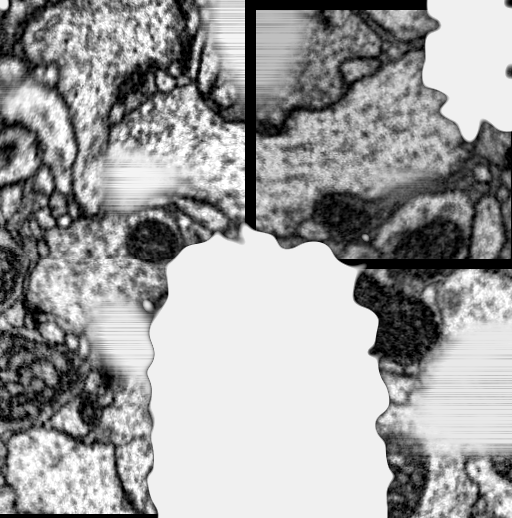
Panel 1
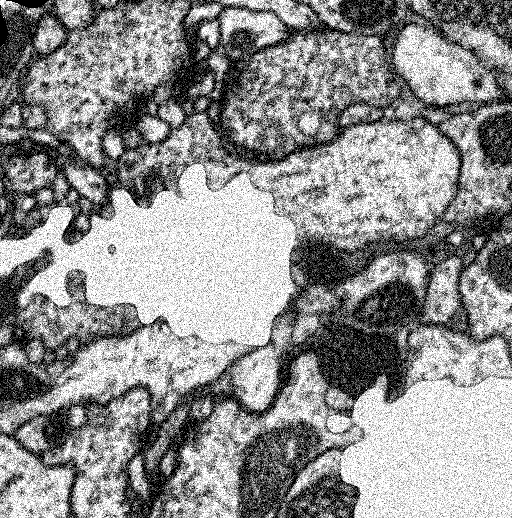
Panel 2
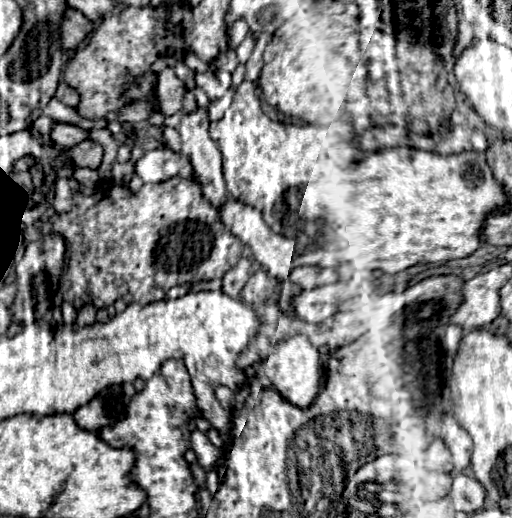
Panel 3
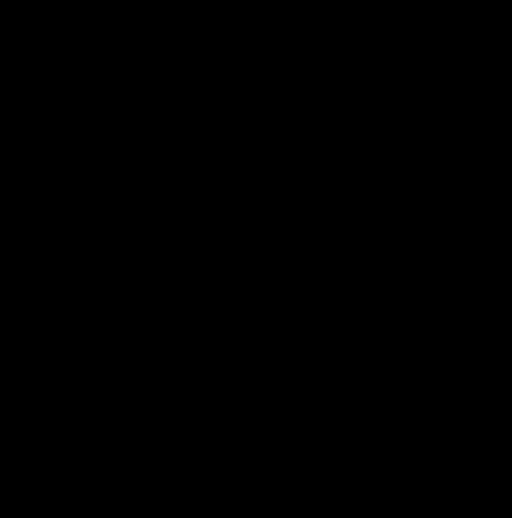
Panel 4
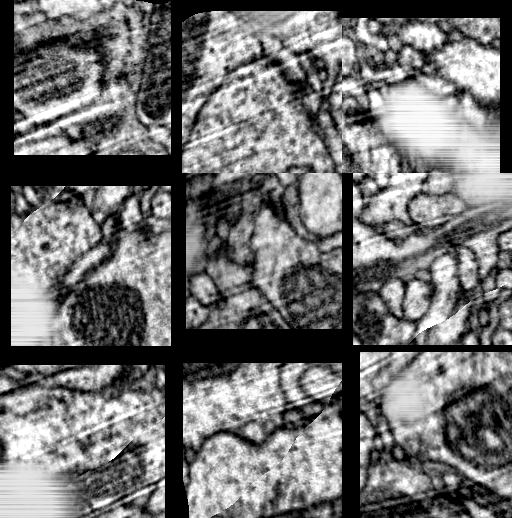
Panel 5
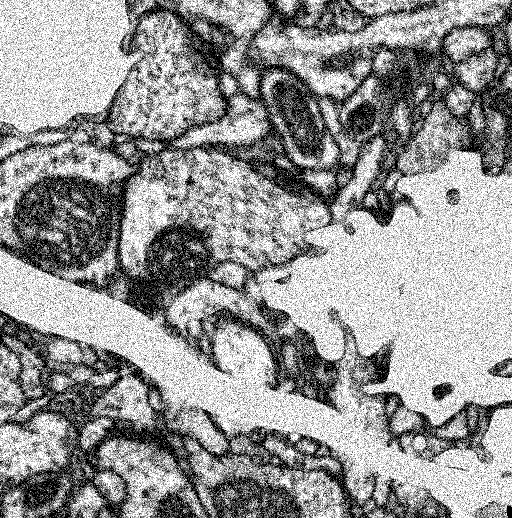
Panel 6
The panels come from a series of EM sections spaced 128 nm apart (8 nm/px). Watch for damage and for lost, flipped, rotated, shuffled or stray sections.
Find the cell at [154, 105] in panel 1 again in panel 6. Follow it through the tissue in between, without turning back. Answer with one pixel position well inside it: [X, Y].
[178, 206]

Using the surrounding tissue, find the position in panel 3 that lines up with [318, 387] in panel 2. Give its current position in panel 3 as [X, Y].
[363, 384]

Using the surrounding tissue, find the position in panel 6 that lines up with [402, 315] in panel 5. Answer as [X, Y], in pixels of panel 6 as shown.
[337, 133]

